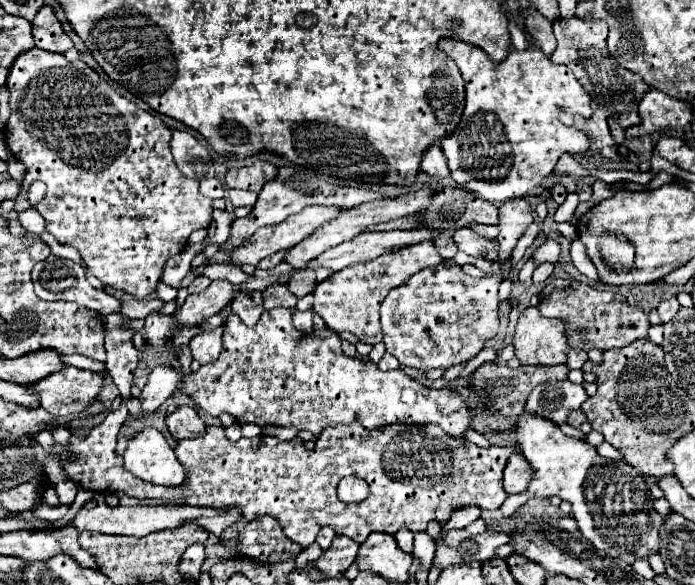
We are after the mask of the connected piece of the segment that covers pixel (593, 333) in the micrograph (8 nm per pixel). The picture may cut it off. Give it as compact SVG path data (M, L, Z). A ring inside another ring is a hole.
M551 279L547 285L543 285L539 297L541 315L561 319L565 323L567 343L577 351L607 351L625 347L637 339L645 339L651 327L647 313L641 309L633 309L621 295L597 291L583 283L569 283L565 287L565 279Z

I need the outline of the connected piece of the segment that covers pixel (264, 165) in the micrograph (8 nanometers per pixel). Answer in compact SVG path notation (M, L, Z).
M257 161L251 167L233 167L227 171L227 187L229 189L247 189L259 193L267 181L273 181L277 177L277 169L269 161Z

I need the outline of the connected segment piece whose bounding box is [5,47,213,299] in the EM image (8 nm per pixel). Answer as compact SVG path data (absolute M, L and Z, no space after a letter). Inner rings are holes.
M37 47L27 51L27 55L19 55L19 59L15 59L13 67L11 67L11 75L7 77L7 89L9 89L9 105L11 105L11 117L9 117L9 125L5 127L5 141L9 151L13 153L13 157L17 161L21 161L25 165L25 177L21 181L21 193L15 199L15 211L25 211L25 209L37 209L41 213L41 217L47 223L47 231L63 245L75 247L81 257L85 259L87 267L93 271L93 275L111 289L121 289L129 295L135 295L139 299L151 295L163 275L165 263L167 259L179 255L181 251L185 251L187 247L187 239L195 229L207 227L209 219L211 219L211 201L207 197L203 197L199 193L199 183L187 179L179 167L175 165L175 159L171 155L171 129L165 127L165 123L157 117L151 115L143 109L139 109L135 103L127 101L125 97L117 95L113 89L109 89L109 83L103 81L89 65L85 65L81 59L69 63L63 55L55 55L55 53L47 53L47 51L39 51ZM33 181L43 181L47 185L47 193L43 197L43 201L39 201L37 205L31 205L27 201L27 193Z

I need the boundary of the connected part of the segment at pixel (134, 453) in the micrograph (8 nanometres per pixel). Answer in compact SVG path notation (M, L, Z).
M147 427L133 437L127 443L123 457L125 469L141 481L165 487L179 487L187 483L187 473L175 457L175 451L153 427Z

